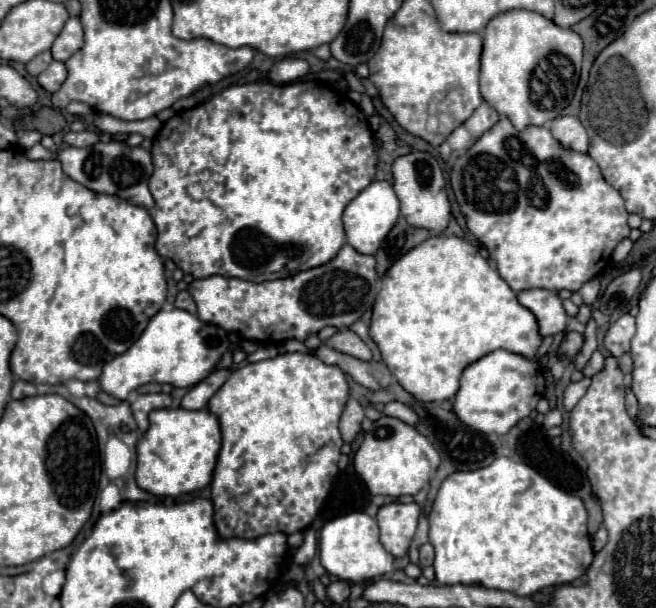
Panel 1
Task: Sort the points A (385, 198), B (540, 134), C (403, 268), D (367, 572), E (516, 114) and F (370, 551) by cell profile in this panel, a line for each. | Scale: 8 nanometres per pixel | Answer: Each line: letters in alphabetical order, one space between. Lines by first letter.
A
B
C
D F
E

